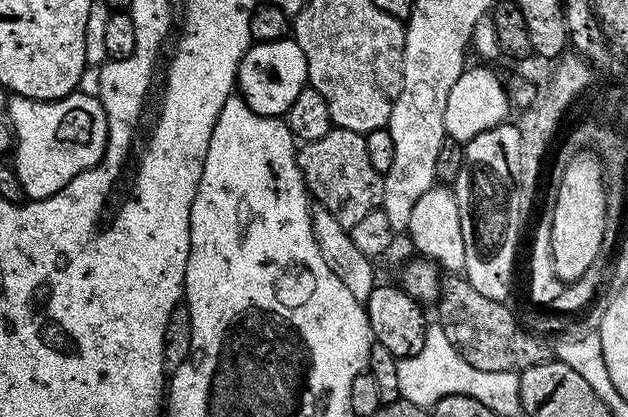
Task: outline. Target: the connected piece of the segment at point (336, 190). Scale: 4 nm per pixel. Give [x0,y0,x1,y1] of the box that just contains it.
[296,126,384,230]

